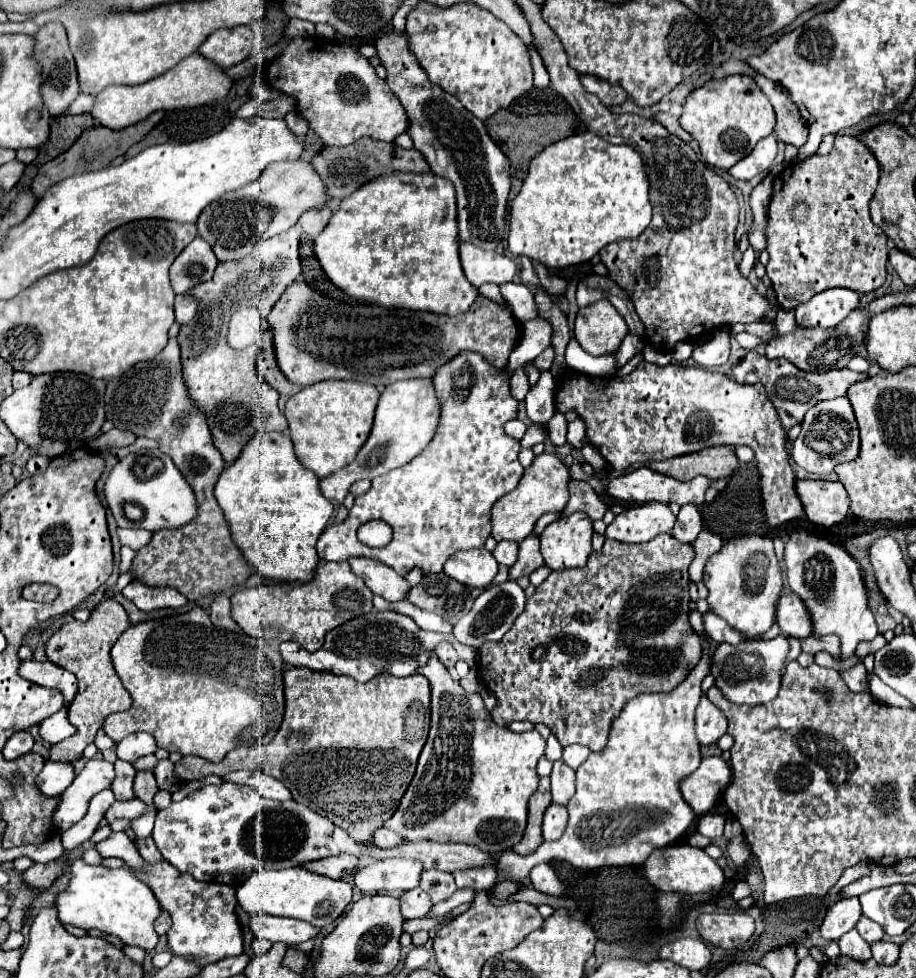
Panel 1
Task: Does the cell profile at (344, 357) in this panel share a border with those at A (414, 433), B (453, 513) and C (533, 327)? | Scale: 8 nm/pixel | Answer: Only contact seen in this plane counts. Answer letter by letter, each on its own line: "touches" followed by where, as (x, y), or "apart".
A: touches (406, 379)
B: touches (470, 351)
C: touches (516, 346)

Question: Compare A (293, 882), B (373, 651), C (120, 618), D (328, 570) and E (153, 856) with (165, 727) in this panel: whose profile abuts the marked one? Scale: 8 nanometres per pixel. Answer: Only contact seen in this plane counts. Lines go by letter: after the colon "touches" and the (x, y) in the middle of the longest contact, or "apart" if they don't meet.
A: apart
B: touches (281, 655)
C: touches (119, 677)
D: touches (259, 637)
E: apart

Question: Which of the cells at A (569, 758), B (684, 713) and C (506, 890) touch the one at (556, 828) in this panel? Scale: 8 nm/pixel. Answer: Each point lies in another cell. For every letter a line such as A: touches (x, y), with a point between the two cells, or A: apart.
A: apart
B: touches (565, 827)
C: apart

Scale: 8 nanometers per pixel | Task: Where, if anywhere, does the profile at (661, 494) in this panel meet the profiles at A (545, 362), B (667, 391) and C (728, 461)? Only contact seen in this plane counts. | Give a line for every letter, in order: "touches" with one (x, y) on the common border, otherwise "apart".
A: apart
B: touches (630, 468)
C: touches (676, 478)

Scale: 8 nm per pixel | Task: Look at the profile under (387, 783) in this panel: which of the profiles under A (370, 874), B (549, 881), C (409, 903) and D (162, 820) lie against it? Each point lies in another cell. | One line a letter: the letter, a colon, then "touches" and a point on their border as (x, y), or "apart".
A: apart
B: apart
C: apart
D: touches (332, 822)

